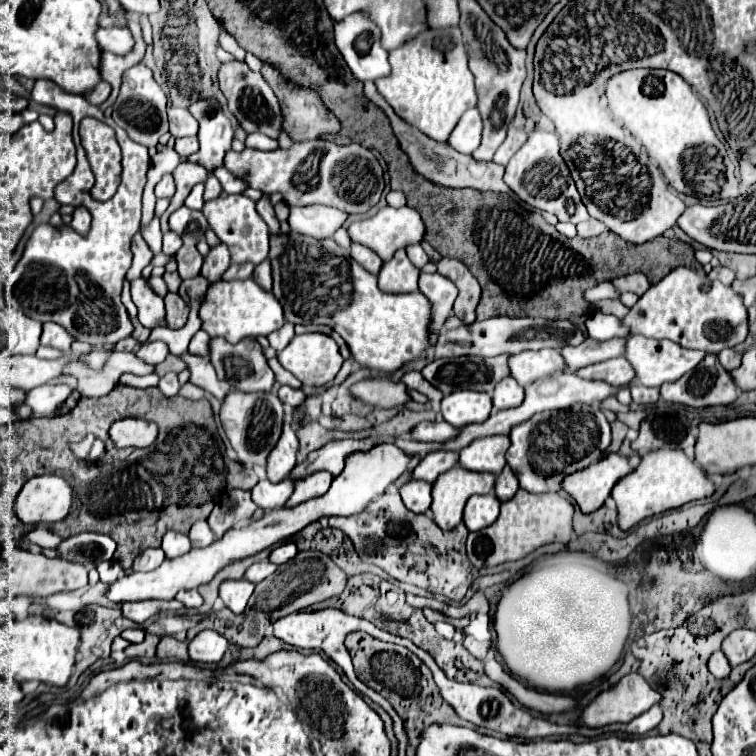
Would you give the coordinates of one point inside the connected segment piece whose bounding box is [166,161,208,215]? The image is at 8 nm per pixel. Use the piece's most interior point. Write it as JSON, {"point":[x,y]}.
{"point":[186,175]}

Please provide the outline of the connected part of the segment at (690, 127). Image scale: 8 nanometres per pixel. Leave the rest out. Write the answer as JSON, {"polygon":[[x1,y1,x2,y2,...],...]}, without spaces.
{"polygon":[[628,69,616,73,606,83,606,99,610,111,624,127,646,147,648,157,658,161,666,181,680,193,692,195,682,177,682,151,696,145,722,145,710,125,708,111,690,85,676,73,664,69]]}

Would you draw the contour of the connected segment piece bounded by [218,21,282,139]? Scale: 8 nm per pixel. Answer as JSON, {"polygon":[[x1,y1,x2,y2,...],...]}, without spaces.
{"polygon":[[218,21,220,25,220,45,224,51,228,51,234,59,240,59,240,61,230,61,230,63,222,63,220,69,218,69,218,85,220,85,220,91,224,93,226,101,228,101,228,109,230,113,238,119,240,127,246,131,246,133,264,133,272,139,278,137,278,133,282,131,282,117,280,117,280,105,276,101,276,95,272,93,270,85,264,81,264,77,260,73,254,73,248,69,248,65,244,63,244,49,234,41,234,37,230,33,226,33,224,25]]}

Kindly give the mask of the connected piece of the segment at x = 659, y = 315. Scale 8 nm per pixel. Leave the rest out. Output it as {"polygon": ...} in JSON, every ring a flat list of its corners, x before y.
{"polygon":[[678,267,660,283,652,285,620,323,628,327,630,333,652,339,672,339,686,349,702,349,710,353,724,347,736,347,748,335,746,307,740,297,732,293,732,287,720,285,720,281,708,281,688,267]]}

